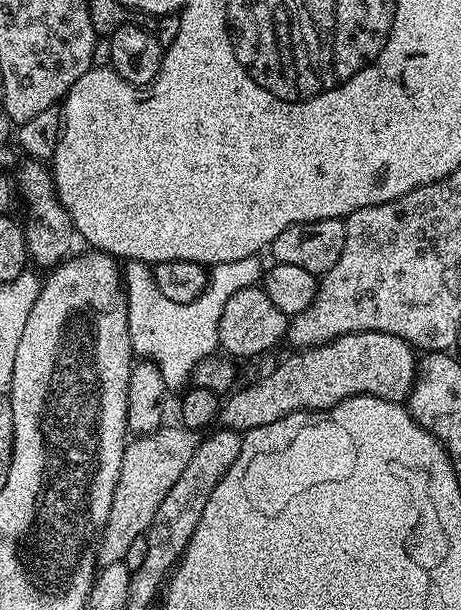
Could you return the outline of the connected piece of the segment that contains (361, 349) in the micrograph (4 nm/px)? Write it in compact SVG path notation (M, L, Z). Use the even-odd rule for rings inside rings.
M349 332L343 336L337 336L326 344L317 344L290 355L294 356L288 357L283 364L276 365L263 380L258 380L247 388L239 387L225 397L220 420L227 429L245 434L251 428L268 426L293 412L321 412L328 408L335 408L336 405L344 403L353 396L375 396L402 404L414 389L420 363L415 349L407 340L396 338L396 334L387 332Z

